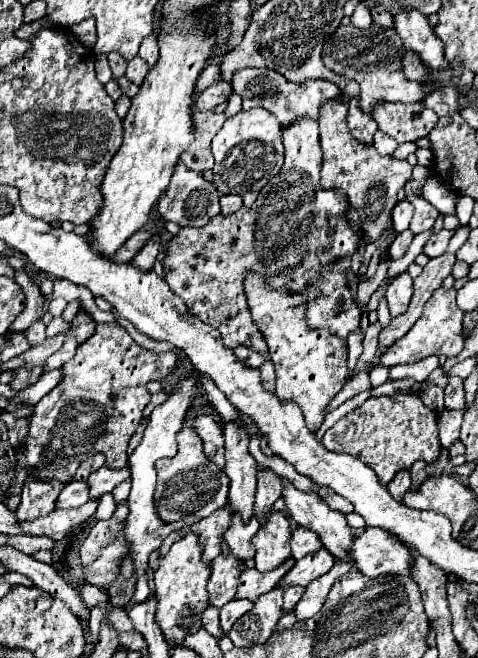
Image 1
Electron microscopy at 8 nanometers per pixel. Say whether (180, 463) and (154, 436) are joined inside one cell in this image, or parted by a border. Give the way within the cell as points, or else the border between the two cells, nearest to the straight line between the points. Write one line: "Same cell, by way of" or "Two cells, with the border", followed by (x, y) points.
Two cells, with the border (183, 427), (176, 435), (178, 452), (172, 458), (159, 460), (155, 466), (156, 473), (158, 474), (154, 493), (154, 505), (157, 513)

